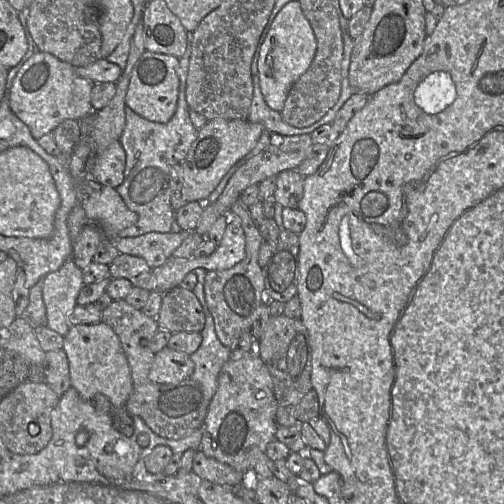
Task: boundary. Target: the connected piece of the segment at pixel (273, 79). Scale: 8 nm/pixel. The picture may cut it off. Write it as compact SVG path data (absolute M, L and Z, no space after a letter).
M299 1L288 2L272 22L258 59L261 93L271 109L279 113L283 110L291 87L311 65L316 46L312 27L303 14Z

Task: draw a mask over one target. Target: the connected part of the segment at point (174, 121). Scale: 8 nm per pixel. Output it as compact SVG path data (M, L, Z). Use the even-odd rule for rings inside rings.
M187 32L185 54L179 59L179 95L174 116L167 123L149 121L125 108L126 125L120 143L126 153L126 167L123 183L115 188L126 206L138 215L135 225L122 230L118 237L138 237L147 233L169 233L175 219L175 211L171 205L171 168L185 160L192 144L197 138L198 130L190 120L186 100L186 80L192 50L192 34Z

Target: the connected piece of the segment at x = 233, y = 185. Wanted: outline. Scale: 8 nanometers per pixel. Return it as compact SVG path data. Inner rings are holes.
M308 134L294 136L272 135L271 144L257 155L245 160L230 178L224 191L215 202L218 210L229 214L230 208L240 198L245 189L252 185L258 185L267 178L276 177L285 170L298 168L306 159L312 145L311 135Z

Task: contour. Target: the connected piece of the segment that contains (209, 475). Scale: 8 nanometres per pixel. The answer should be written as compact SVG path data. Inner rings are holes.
M195 450L192 471L200 478L220 485L235 486L243 482L245 472L207 457L201 450Z

